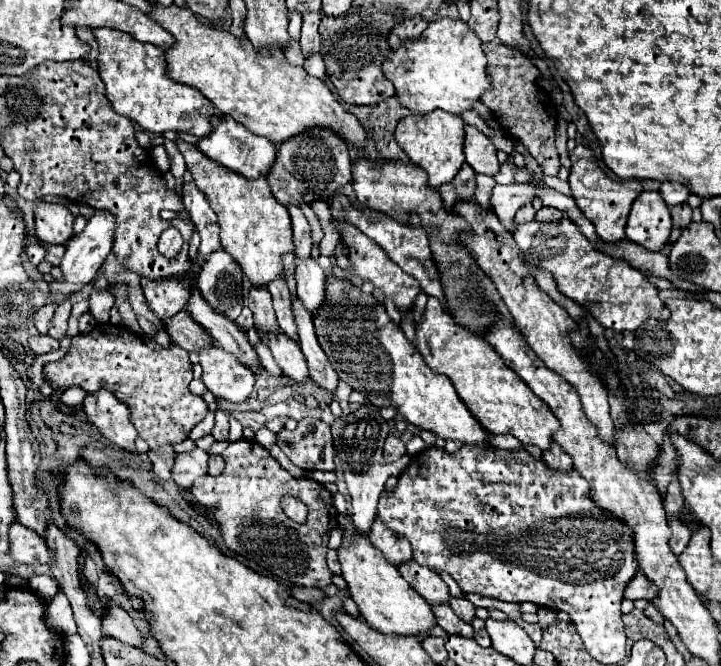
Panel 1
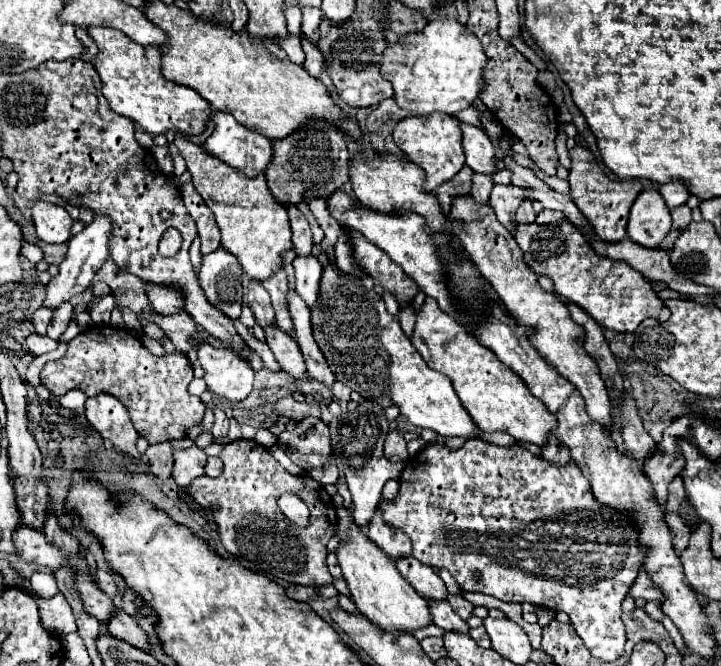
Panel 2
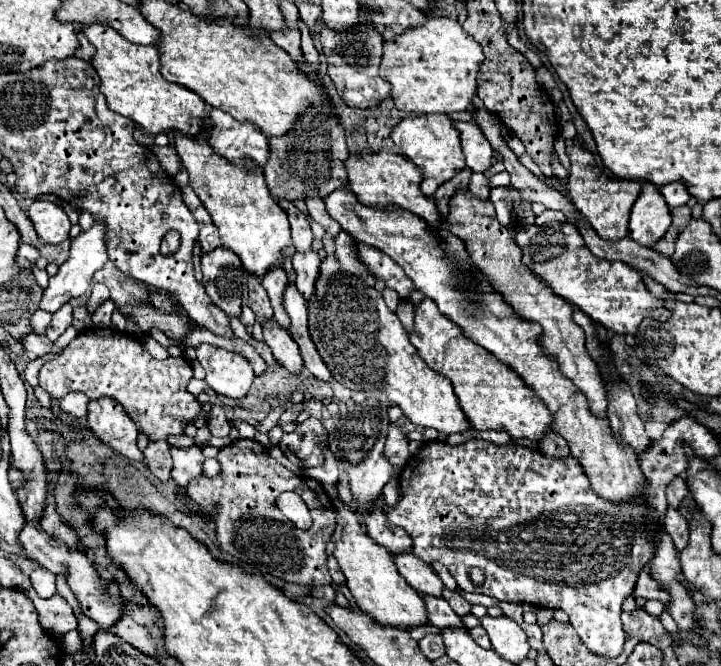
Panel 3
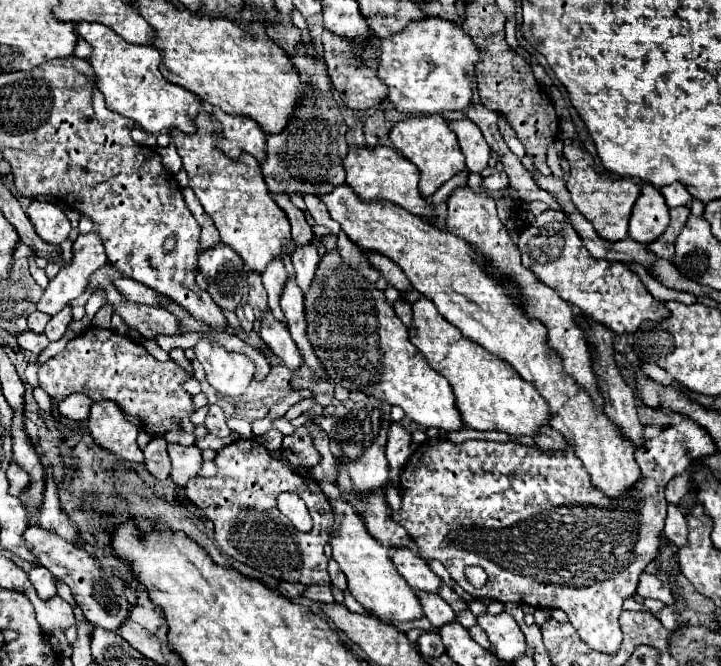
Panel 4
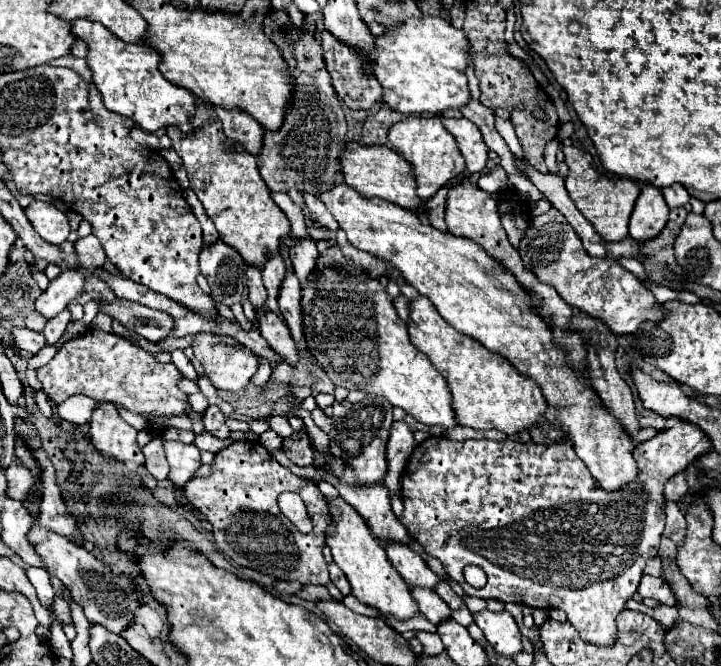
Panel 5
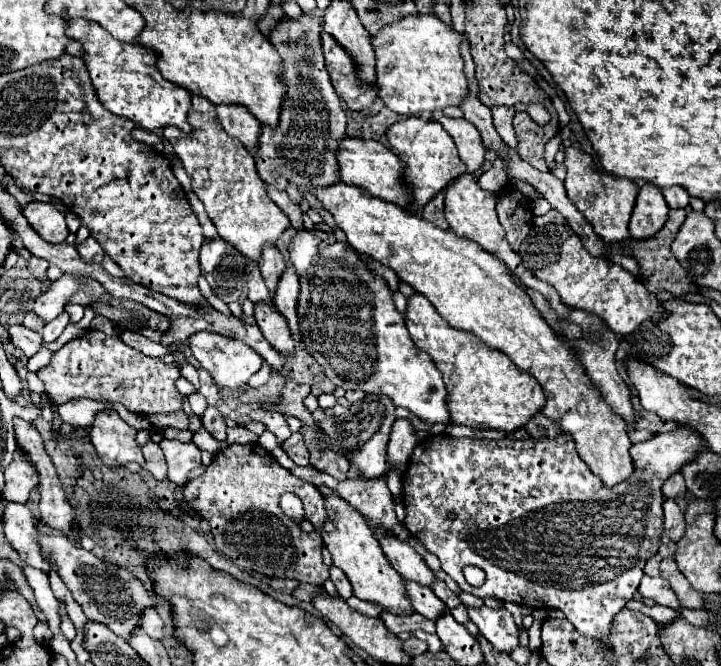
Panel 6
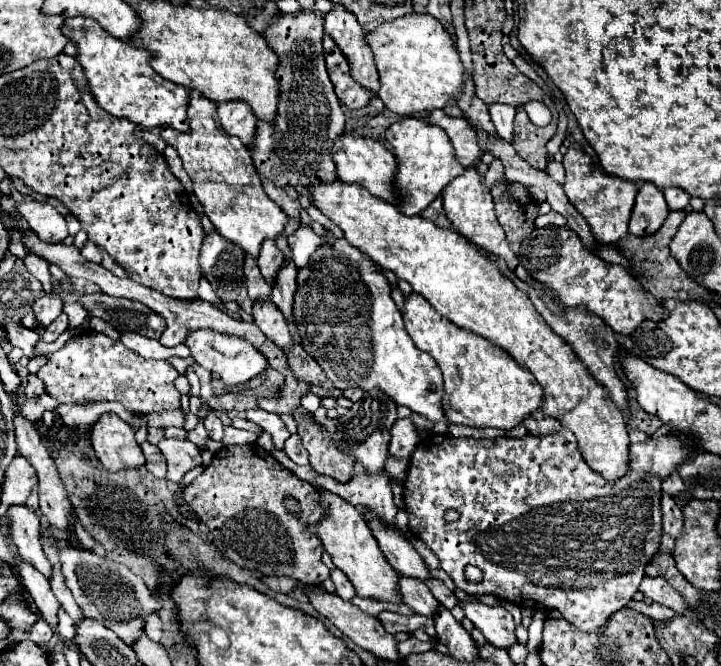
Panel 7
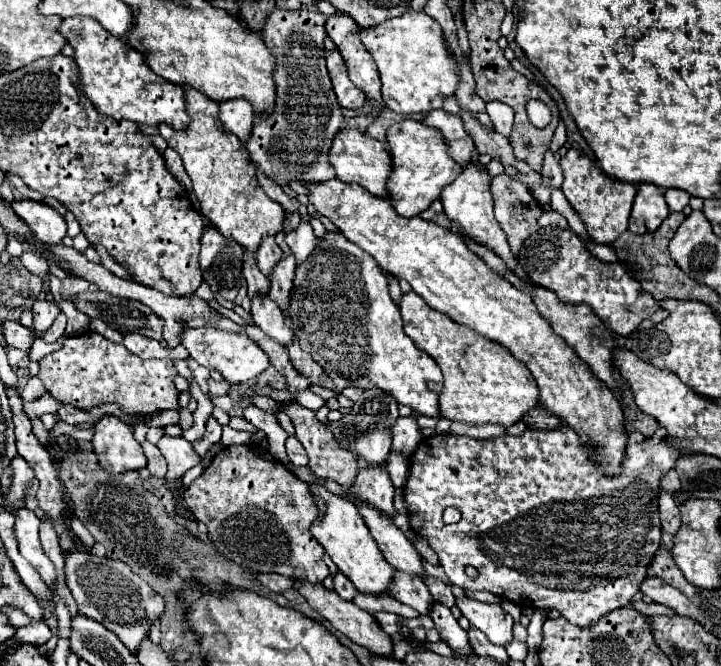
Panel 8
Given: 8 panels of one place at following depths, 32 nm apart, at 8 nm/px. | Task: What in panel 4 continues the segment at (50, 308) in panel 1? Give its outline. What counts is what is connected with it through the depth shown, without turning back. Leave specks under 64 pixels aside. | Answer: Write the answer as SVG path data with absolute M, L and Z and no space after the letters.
M36 310L36 312L32 312L32 316L28 318L28 328L30 330L34 330L34 332L44 332L44 328L46 328L46 324L50 322L50 316L40 316L40 310Z

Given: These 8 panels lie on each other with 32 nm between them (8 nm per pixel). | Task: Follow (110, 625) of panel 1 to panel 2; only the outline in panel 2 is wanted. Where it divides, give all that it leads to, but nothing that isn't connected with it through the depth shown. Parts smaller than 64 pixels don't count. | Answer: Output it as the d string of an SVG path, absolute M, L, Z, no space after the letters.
M124 610L114 612L114 620L110 624L104 624L104 632L110 636L116 636L124 642L130 642L132 646L140 650L148 650L148 640L146 632L134 622L132 616L128 616Z

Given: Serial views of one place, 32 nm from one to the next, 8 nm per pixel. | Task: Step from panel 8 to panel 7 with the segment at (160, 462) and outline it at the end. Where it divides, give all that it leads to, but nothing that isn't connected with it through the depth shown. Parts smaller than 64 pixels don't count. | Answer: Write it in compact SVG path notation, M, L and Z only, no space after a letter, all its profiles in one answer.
M144 442L142 452L146 458L146 470L152 472L156 478L166 478L166 460L164 460L160 448L150 442Z

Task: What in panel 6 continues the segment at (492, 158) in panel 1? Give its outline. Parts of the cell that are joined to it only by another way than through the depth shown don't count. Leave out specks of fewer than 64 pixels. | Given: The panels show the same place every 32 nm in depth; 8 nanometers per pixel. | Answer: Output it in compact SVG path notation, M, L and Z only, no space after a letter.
M434 112L432 118L438 120L444 126L444 130L454 138L458 146L458 154L466 164L468 172L478 172L484 166L484 156L486 156L486 146L482 142L478 128L466 118L454 120L454 118L446 118L442 112Z

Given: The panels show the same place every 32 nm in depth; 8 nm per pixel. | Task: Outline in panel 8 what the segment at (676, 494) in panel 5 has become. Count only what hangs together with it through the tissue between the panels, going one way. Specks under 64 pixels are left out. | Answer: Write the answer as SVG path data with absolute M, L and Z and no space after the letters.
M670 470L670 472L668 472L664 478L662 478L660 486L662 486L662 490L666 490L666 492L670 492L670 494L678 492L678 490L682 488L682 484L680 484L680 480L678 480L676 470Z

